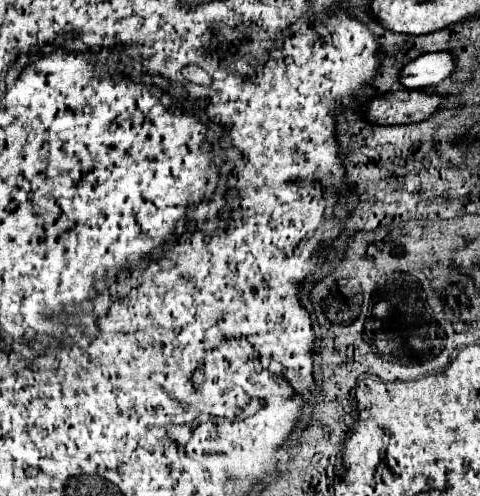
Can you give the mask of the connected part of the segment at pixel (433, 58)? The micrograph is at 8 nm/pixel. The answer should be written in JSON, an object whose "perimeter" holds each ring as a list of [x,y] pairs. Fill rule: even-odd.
{"perimeter":[[[452,52],[422,54],[400,70],[400,84],[406,90],[430,88],[442,82],[446,76],[450,76],[454,66],[456,66],[456,60]]]}

